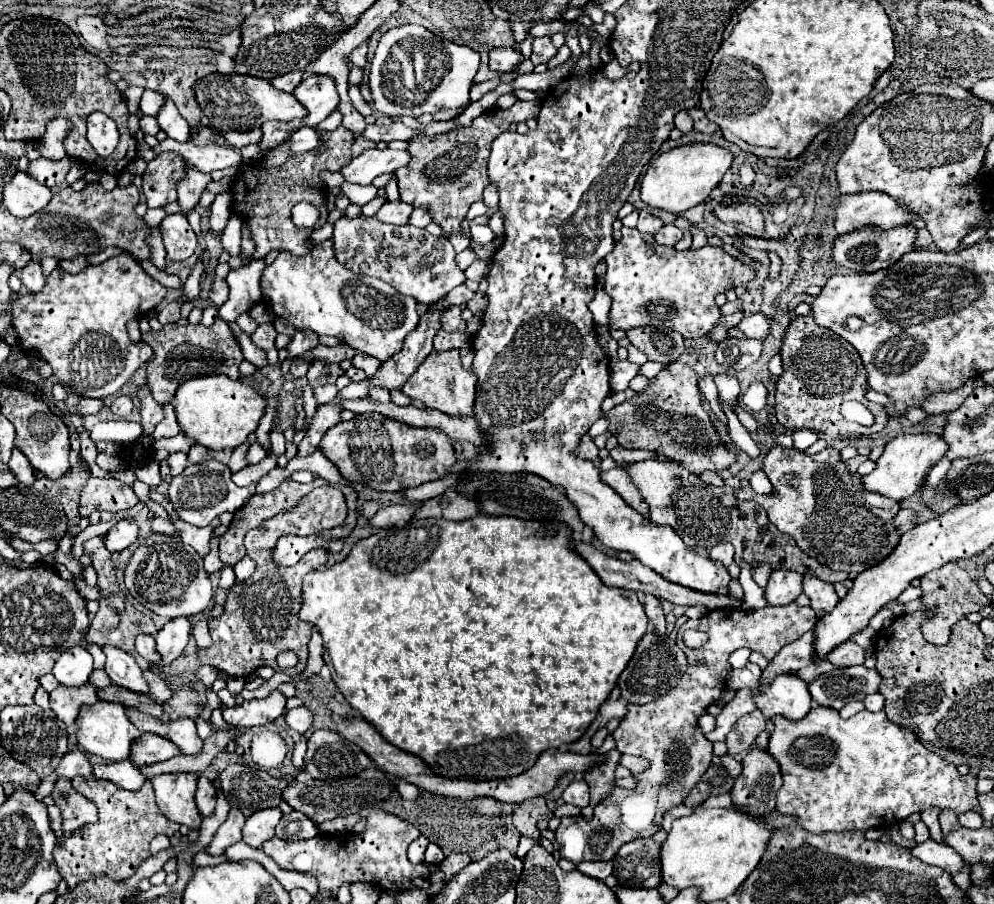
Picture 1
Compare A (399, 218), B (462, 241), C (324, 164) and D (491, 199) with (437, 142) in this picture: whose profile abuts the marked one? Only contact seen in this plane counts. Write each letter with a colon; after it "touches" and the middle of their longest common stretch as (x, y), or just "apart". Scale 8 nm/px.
A: touches (407, 202)
B: touches (458, 234)
C: apart
D: touches (484, 189)

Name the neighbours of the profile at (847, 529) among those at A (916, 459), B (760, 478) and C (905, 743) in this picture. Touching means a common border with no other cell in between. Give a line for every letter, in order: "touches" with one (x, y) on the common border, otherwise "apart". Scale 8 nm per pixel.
A: touches (877, 492)
B: touches (768, 480)
C: apart

